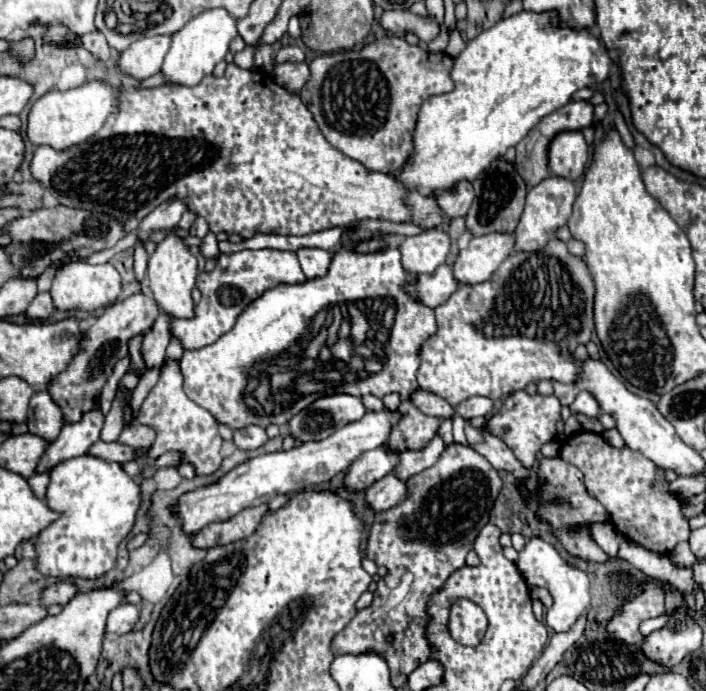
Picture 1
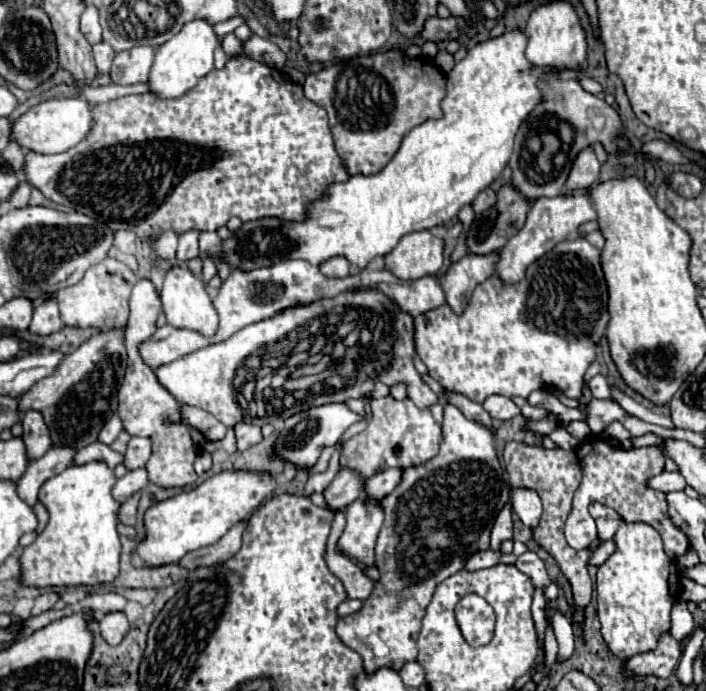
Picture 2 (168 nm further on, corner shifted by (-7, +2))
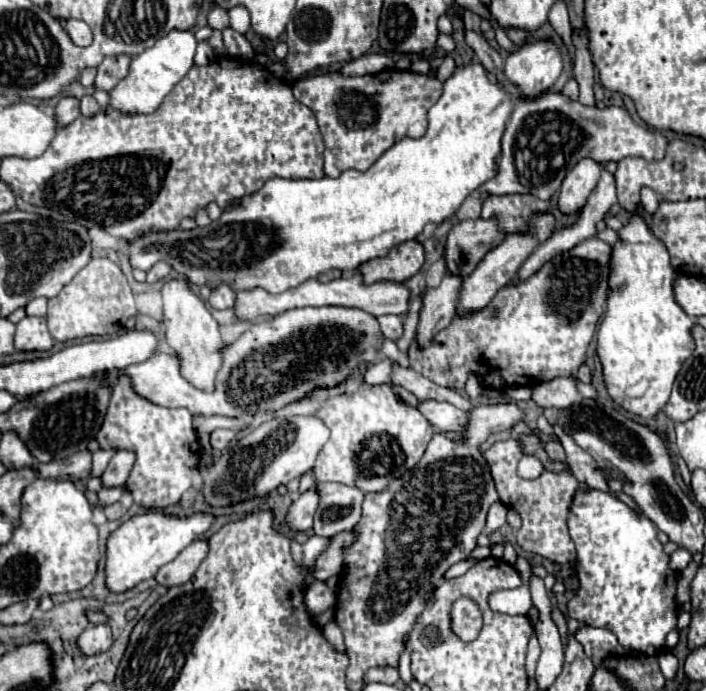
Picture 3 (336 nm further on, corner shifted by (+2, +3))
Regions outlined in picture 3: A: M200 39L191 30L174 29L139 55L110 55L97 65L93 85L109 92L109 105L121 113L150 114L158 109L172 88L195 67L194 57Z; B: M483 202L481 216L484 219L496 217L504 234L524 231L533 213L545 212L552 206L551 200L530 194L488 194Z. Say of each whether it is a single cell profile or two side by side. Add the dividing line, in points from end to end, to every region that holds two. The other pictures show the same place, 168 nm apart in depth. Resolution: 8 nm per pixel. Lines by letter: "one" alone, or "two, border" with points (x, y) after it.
A: two, border (132, 56), (126, 76), (109, 92)
B: one

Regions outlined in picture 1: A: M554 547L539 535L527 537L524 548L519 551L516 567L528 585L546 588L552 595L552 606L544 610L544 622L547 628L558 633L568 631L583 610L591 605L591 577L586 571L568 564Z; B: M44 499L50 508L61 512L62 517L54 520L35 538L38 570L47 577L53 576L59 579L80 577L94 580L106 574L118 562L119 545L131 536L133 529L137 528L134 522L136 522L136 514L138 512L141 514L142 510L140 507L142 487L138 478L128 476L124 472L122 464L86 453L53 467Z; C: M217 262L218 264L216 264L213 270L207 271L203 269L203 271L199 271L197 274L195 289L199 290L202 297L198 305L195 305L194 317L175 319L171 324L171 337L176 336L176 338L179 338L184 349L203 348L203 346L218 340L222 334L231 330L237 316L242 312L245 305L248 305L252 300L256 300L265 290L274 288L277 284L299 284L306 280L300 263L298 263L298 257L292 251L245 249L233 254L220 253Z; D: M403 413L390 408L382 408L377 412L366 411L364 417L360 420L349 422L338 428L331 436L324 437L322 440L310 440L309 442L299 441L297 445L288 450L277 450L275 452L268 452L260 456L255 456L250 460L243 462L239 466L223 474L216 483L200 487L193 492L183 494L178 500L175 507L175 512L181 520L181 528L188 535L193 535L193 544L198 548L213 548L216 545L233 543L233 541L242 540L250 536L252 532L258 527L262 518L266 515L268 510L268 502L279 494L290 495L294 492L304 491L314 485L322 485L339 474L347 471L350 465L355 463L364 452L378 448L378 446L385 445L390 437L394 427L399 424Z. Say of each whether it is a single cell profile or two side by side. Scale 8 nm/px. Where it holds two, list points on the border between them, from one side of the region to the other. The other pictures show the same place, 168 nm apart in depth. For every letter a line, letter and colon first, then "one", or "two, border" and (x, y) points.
A: one
B: one
C: one
D: two, border (267, 503), (250, 505), (225, 519), (213, 520), (193, 535)

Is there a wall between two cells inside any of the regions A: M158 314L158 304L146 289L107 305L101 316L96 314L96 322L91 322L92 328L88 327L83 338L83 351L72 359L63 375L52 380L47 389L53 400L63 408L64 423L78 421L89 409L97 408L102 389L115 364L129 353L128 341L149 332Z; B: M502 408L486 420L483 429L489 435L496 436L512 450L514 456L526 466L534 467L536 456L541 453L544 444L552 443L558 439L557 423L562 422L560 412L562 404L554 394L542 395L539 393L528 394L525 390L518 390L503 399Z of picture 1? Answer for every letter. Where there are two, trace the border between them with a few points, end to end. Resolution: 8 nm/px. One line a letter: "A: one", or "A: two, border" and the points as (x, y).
A: one
B: one

